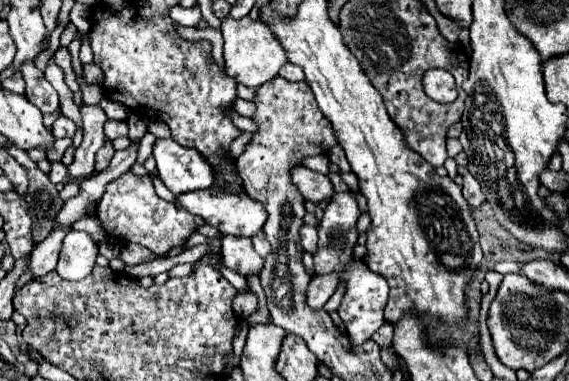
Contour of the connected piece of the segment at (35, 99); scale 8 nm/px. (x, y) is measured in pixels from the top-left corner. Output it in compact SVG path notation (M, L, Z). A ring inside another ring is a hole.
M23 64L21 74L25 78L27 90L25 96L43 112L43 114L53 114L59 110L59 96L55 88L45 80L45 74L35 68L35 64Z

